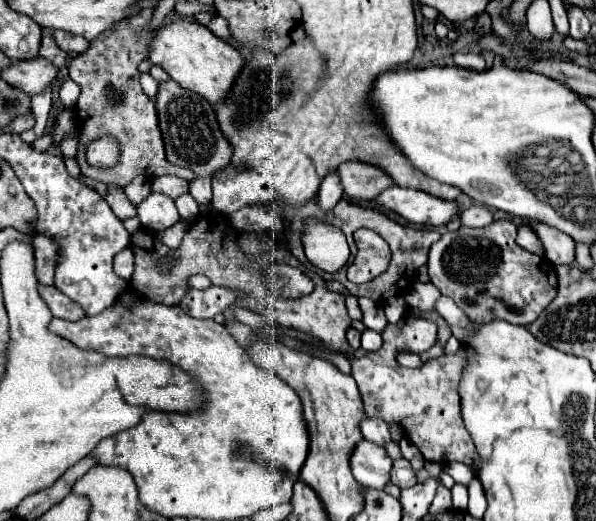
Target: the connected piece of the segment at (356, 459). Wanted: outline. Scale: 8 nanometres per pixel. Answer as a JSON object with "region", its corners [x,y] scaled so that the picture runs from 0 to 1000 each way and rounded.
{"region":[[[606,846],[589,877],[592,916],[619,939],[643,939],[656,923],[659,881],[649,866],[622,846]]]}

